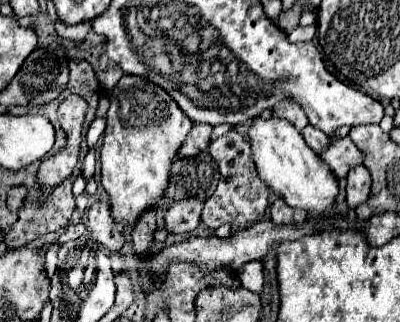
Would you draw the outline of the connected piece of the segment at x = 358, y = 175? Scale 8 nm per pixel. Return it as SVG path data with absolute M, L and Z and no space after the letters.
M356 166L348 172L348 186L346 186L346 202L350 208L366 202L370 194L370 174L364 166Z

